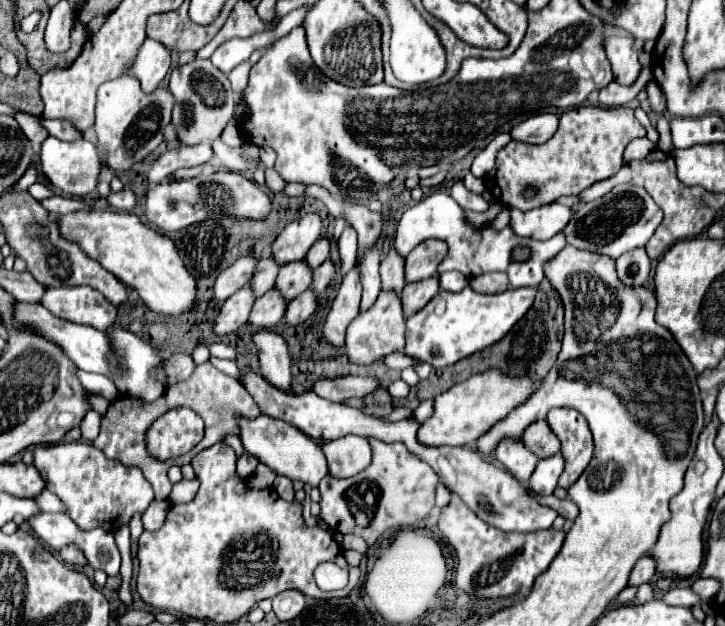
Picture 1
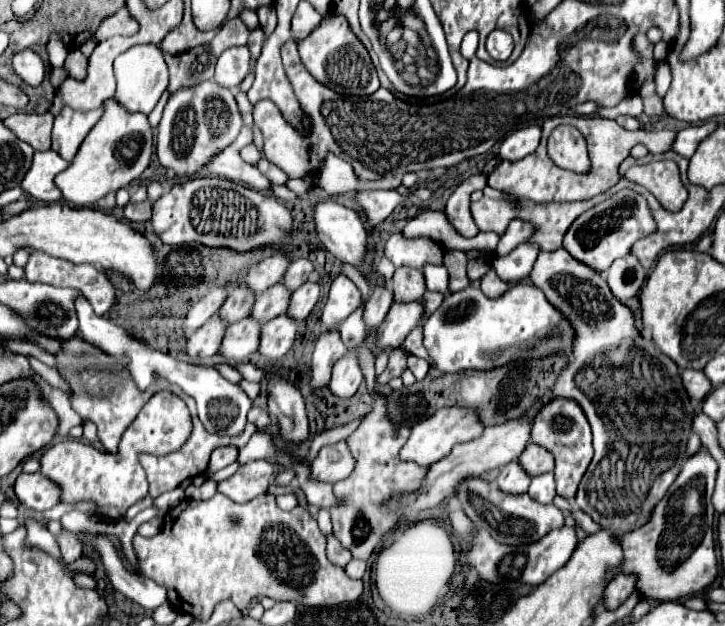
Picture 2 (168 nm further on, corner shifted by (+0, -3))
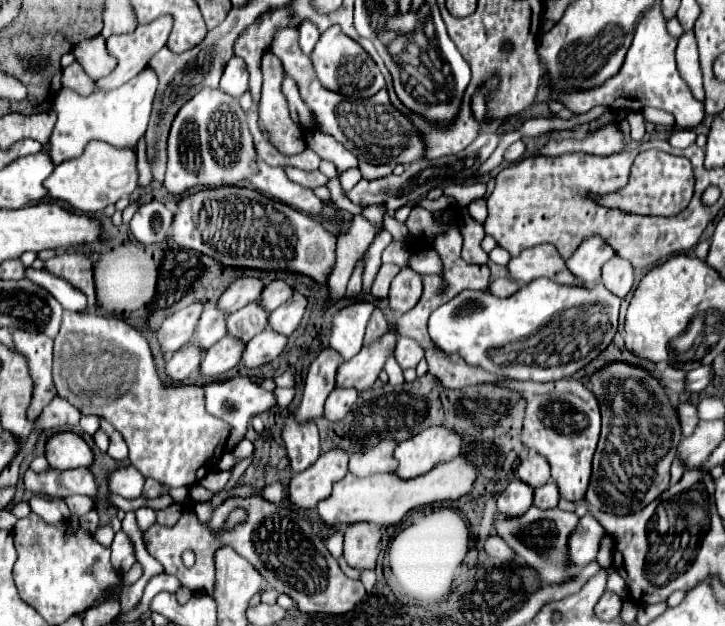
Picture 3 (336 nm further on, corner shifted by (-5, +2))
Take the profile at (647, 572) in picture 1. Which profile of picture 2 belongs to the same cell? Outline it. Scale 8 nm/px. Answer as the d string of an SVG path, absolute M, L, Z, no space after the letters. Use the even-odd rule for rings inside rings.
M619 573L605 589L605 599L603 599L603 605L607 609L617 609L631 593L637 591L637 575L625 575L625 573Z

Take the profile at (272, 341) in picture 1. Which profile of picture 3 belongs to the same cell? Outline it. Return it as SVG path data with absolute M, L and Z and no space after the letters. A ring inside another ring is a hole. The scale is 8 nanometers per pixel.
M294 416L286 418L282 432L292 472L302 472L320 456L320 438L316 424L294 424Z

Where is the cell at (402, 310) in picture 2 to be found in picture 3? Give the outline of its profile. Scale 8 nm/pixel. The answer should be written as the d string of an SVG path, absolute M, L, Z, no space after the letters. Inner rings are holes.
M390 328L388 336L382 336L378 344L370 344L370 348L362 348L352 360L340 364L336 372L336 388L356 388L358 392L370 388L388 358L392 354L392 346L396 344L396 330Z

